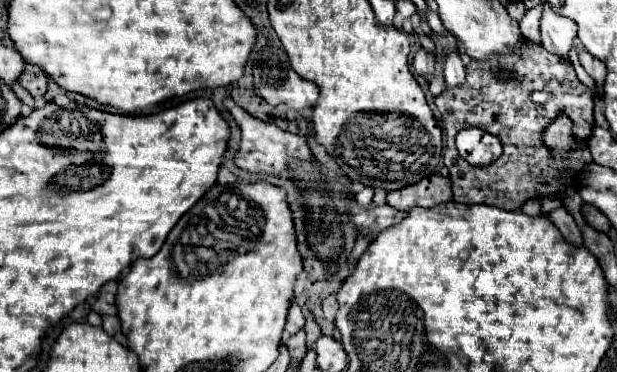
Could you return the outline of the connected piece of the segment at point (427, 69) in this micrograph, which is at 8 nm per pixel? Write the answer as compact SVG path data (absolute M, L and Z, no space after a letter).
M420 48L416 52L416 56L414 56L414 64L412 66L414 66L414 70L418 74L432 74L434 72L434 62L436 62L434 54L428 52L428 50L424 50L424 48Z

